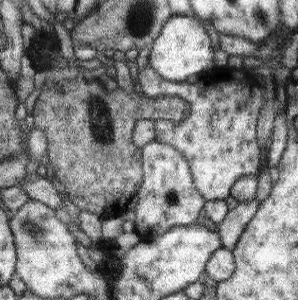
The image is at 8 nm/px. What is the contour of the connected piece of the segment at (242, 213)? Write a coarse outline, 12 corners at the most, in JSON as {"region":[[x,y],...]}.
{"region":[[262,201],[240,202],[218,224],[226,247],[236,251]]}

